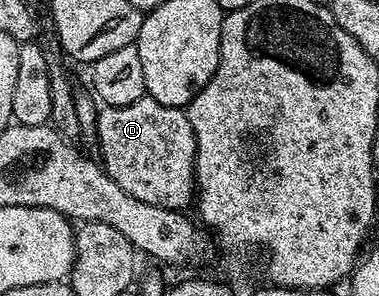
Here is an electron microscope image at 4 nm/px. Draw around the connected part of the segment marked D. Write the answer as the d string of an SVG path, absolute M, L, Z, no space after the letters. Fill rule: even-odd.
M144 96L141 100L137 100L133 104L125 104L124 106L103 106L99 110L99 119L95 122L95 136L97 139L97 147L99 146L98 157L101 159L101 165L107 174L117 184L121 184L121 188L125 188L125 192L129 192L129 196L133 196L136 200L141 200L145 204L157 204L157 208L169 208L170 210L188 209L187 205L192 205L193 199L197 194L195 185L195 133L187 119L186 109L177 106L166 106L157 100Z

